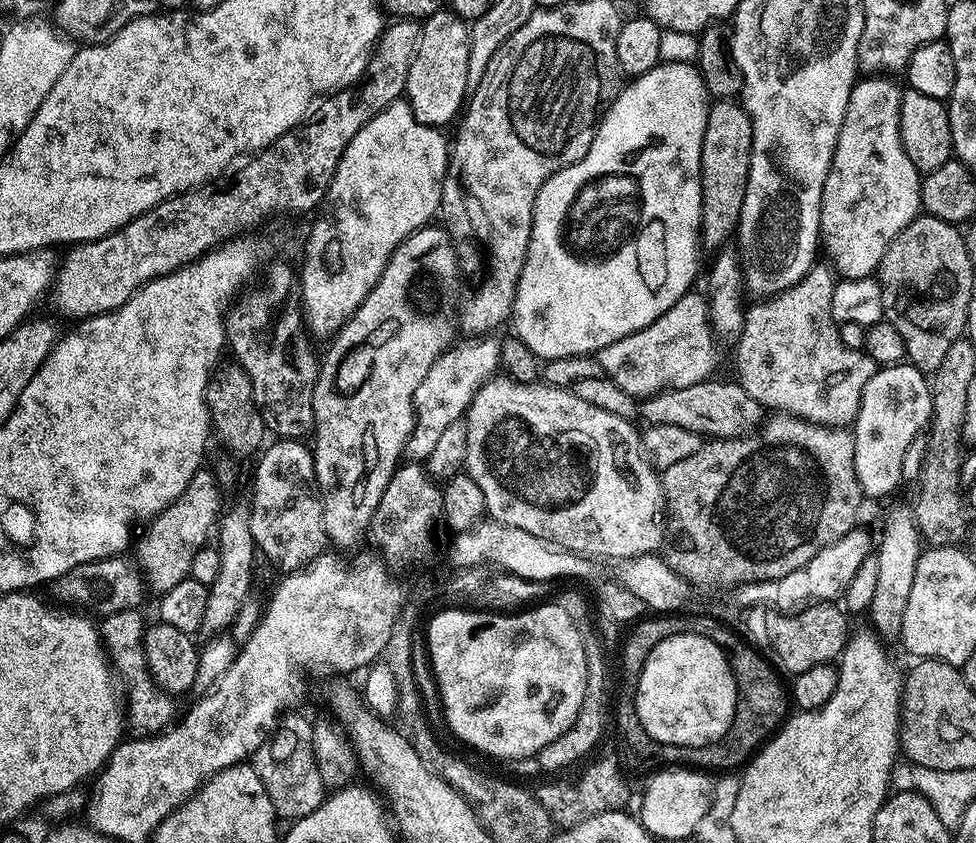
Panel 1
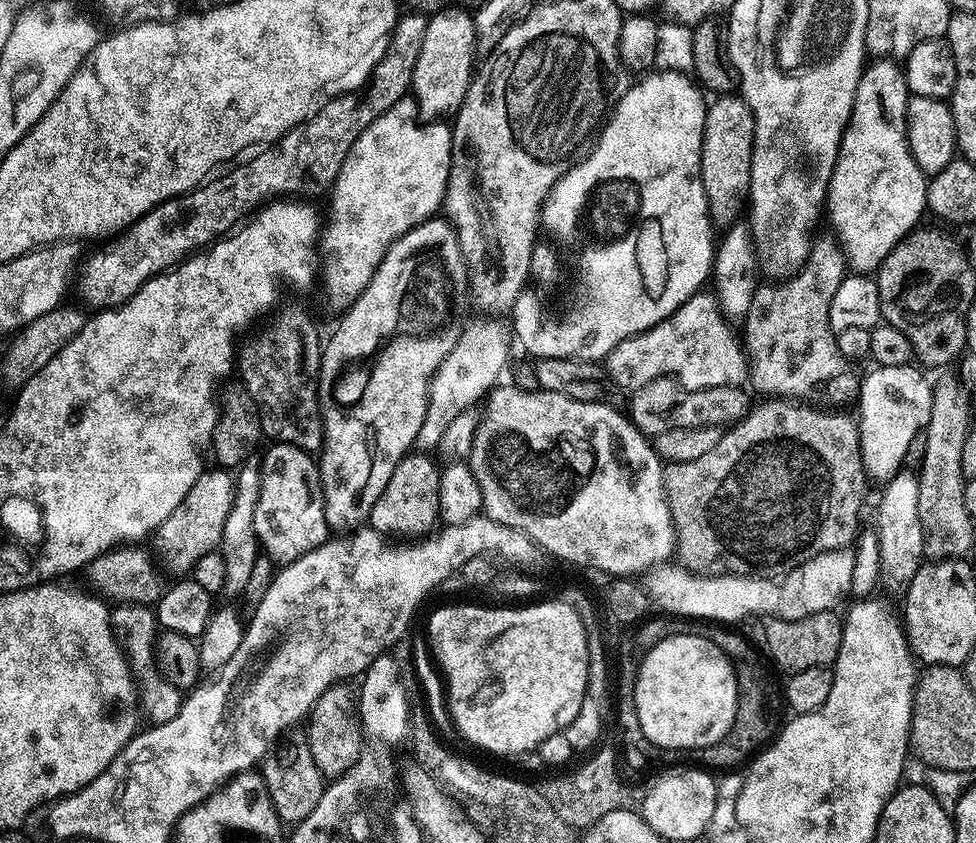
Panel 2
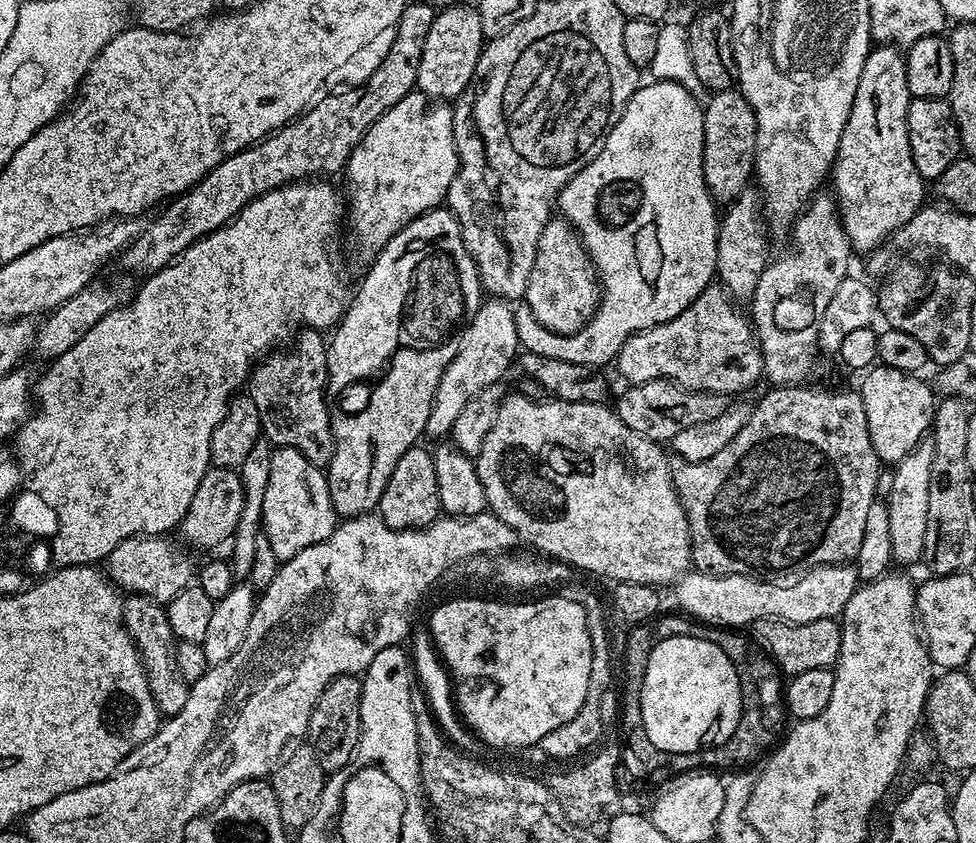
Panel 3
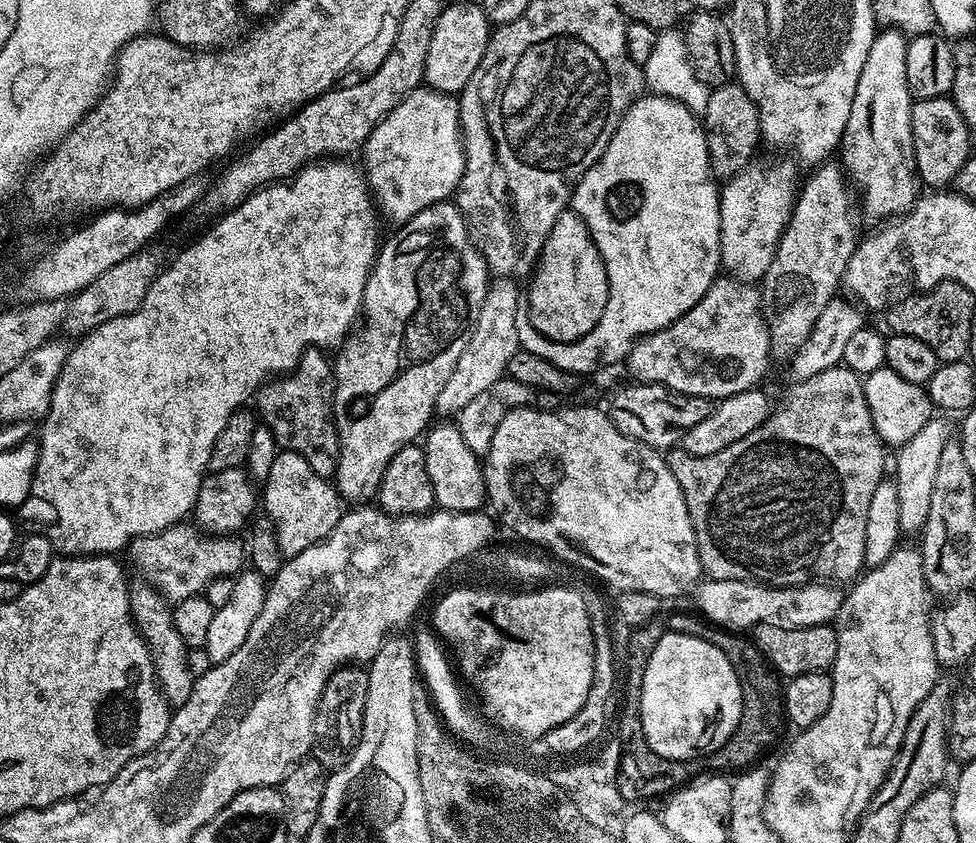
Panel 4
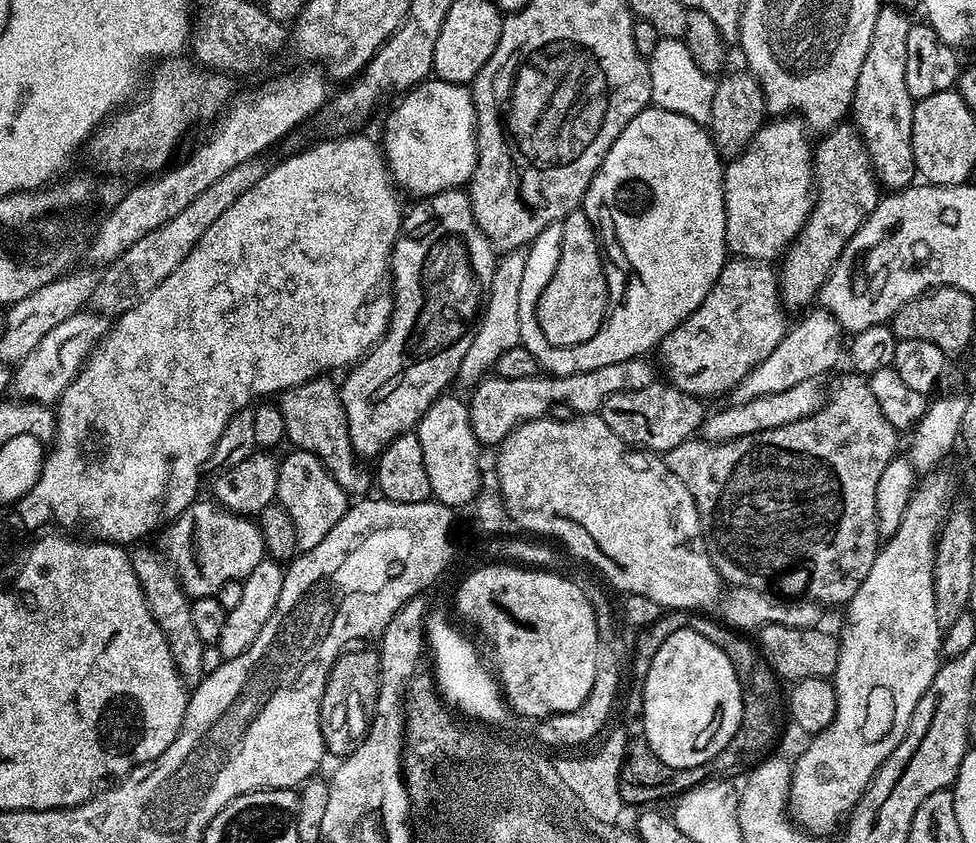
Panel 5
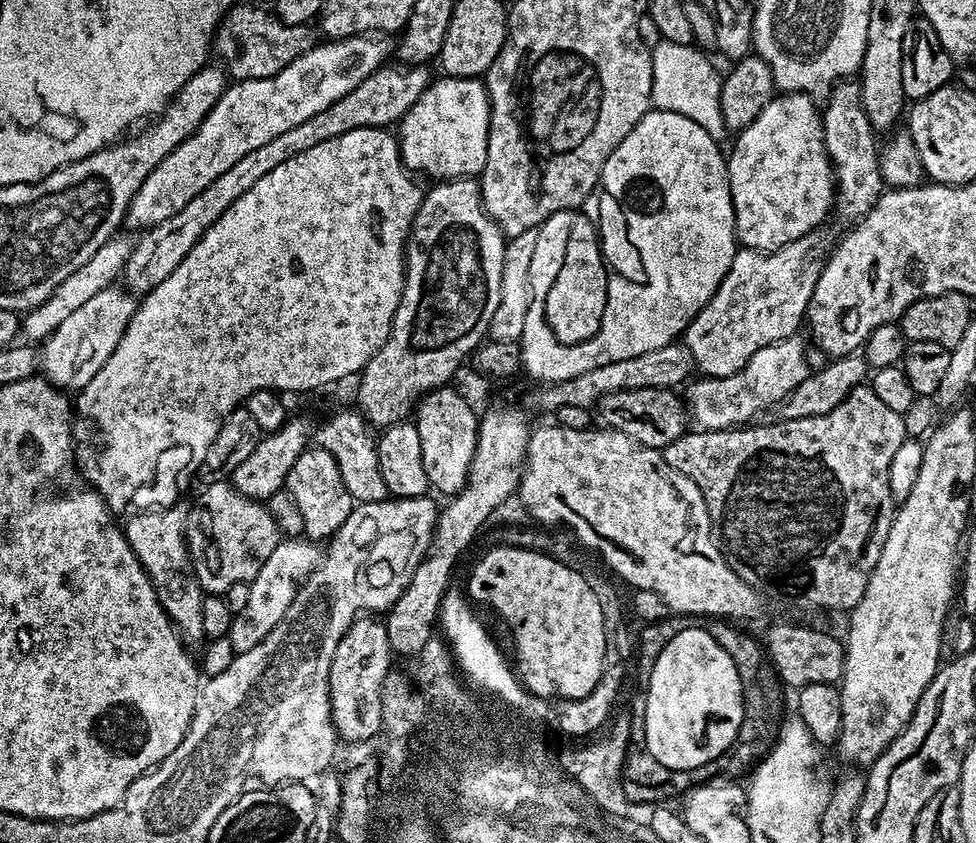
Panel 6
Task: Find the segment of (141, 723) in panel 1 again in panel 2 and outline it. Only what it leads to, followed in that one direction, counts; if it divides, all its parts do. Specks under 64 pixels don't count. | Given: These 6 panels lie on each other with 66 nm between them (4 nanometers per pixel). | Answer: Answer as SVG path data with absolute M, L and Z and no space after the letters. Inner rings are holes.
M118 604L111 609L112 633L120 644L124 658L128 662L128 668L132 671L132 678L136 681L138 693L138 708L141 713L149 716L152 724L165 724L174 718L174 714L180 712L182 703L181 689L172 685L156 662L156 640L158 625L155 611L147 604Z

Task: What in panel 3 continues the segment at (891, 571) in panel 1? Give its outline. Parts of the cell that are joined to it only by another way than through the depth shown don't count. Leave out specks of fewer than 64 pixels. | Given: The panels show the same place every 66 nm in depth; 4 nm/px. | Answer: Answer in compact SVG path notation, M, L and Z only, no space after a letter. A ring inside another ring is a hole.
M925 438L906 458L895 465L892 489L886 495L888 506L888 546L893 561L900 564L921 563L926 542L926 505L930 499L930 466L934 462L934 446Z

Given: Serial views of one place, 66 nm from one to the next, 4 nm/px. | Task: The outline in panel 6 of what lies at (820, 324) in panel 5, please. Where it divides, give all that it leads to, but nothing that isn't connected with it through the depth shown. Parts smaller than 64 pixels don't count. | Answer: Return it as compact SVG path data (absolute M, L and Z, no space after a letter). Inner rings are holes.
M797 334L786 338L782 342L758 350L758 354L754 354L754 358L750 358L750 362L746 362L746 366L742 366L742 370L738 370L729 376L706 376L693 379L687 385L687 388L689 388L688 396L686 395L686 407L689 417L695 423L697 420L700 423L697 425L701 429L709 432L723 432L751 421L748 419L751 416L758 415L763 408L775 409L780 401L786 399L809 374L810 365L808 365L808 356L804 353L804 340L802 337L803 335Z

